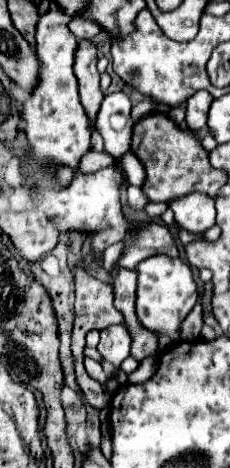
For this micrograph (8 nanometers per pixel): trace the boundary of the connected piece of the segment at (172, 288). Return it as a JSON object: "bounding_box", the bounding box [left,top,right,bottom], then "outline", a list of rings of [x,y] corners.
{"bounding_box":[137,256,199,354],"outline":[[[151,256],[137,266],[137,318],[147,330],[157,334],[159,354],[165,352],[165,348],[181,342],[179,326],[197,304],[197,298],[199,288],[193,280],[193,272],[189,264],[185,264],[181,258]]]}

